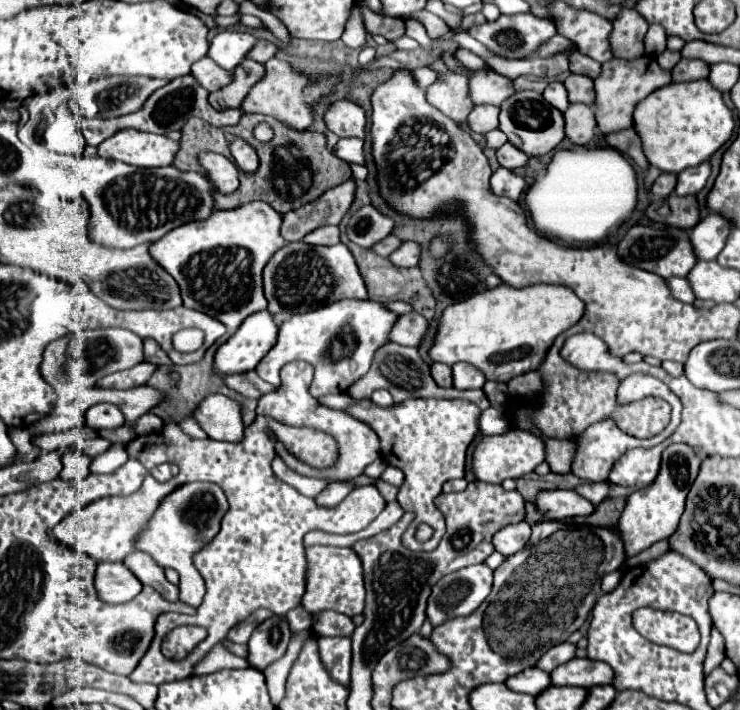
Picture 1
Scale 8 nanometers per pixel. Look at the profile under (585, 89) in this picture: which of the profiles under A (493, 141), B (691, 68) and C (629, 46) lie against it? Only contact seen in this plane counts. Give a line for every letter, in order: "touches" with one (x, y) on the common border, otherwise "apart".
A: apart
B: apart
C: apart

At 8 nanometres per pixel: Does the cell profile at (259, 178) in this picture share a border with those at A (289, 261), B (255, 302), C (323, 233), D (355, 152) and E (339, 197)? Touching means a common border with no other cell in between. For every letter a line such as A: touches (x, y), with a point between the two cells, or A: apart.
A: apart
B: touches (253, 201)
C: apart
D: touches (339, 157)
E: touches (317, 197)

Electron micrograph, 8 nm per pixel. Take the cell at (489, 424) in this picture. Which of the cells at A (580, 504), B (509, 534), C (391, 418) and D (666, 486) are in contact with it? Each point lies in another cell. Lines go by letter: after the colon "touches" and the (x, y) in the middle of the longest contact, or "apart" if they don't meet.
A: apart
B: apart
C: touches (477, 421)
D: apart

